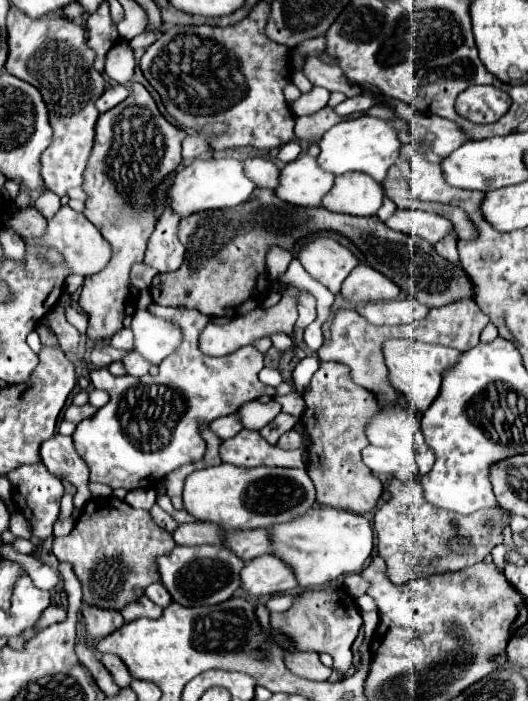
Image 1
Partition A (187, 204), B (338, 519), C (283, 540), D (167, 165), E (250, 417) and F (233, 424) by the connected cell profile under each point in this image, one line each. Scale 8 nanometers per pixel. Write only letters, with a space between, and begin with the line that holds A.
A
B C
D
E
F

